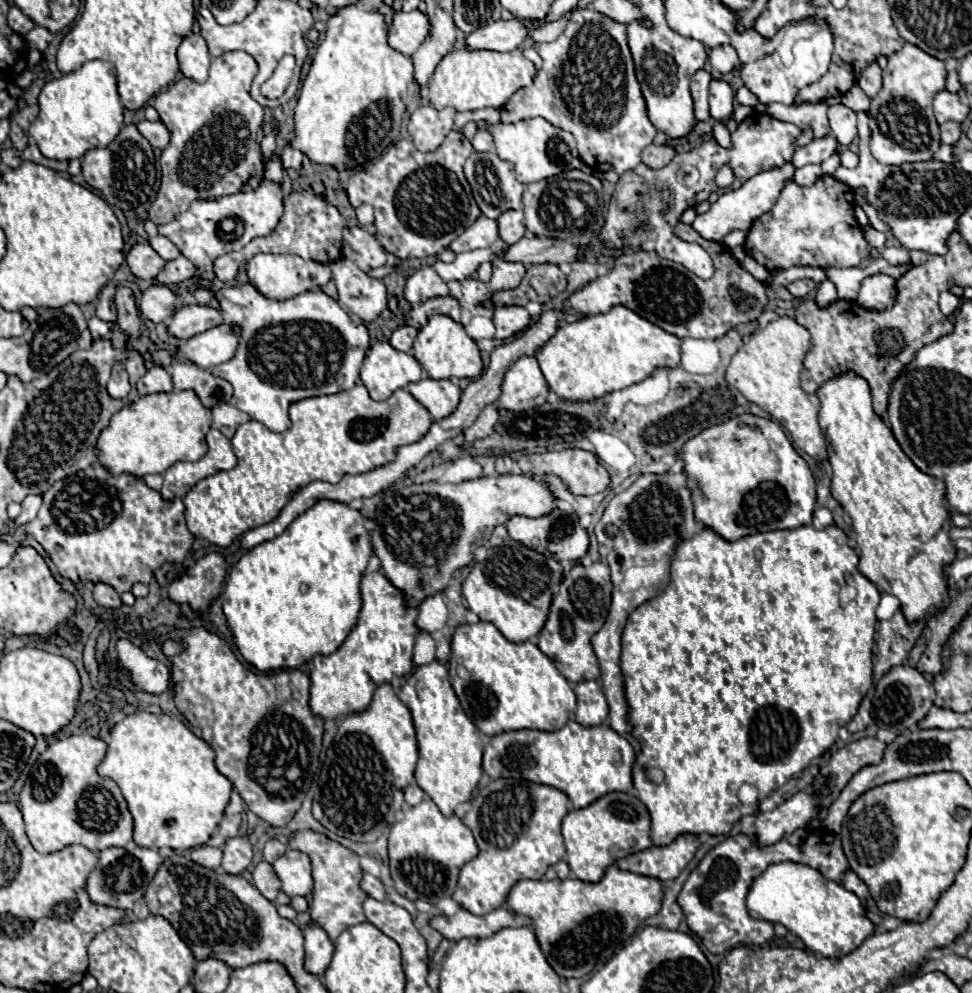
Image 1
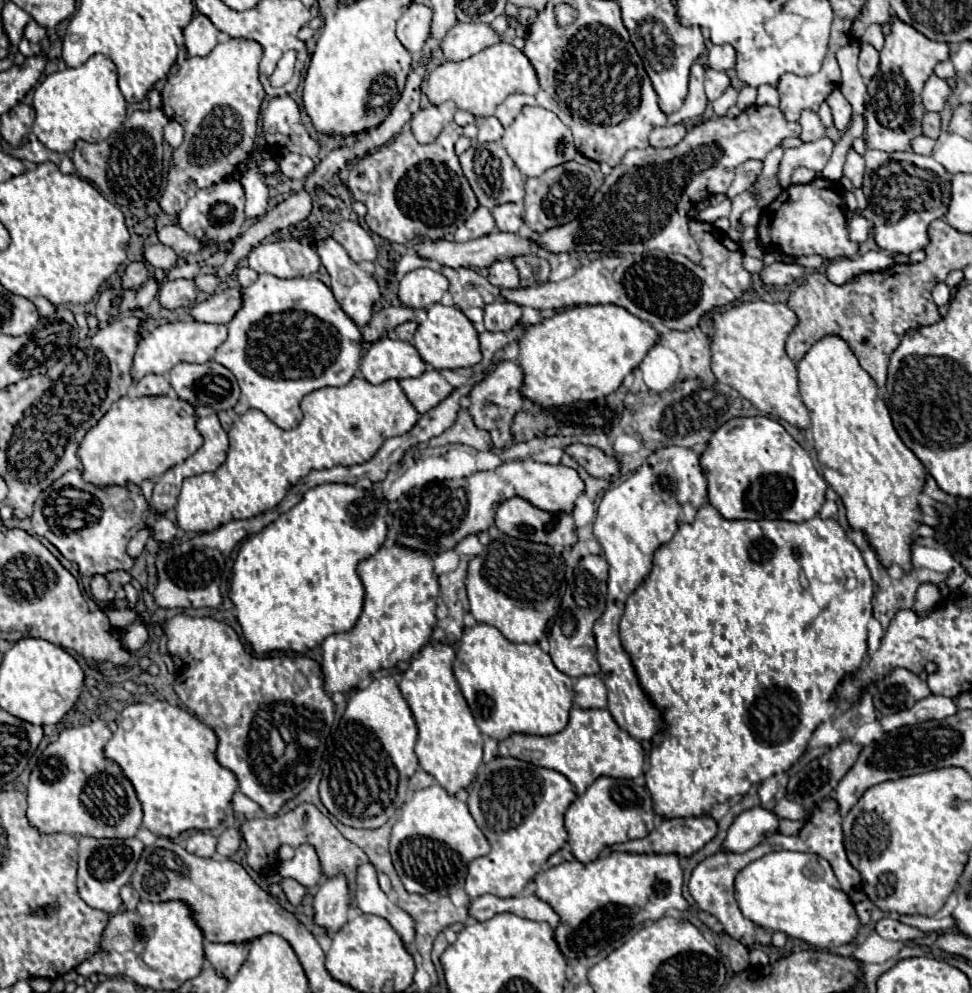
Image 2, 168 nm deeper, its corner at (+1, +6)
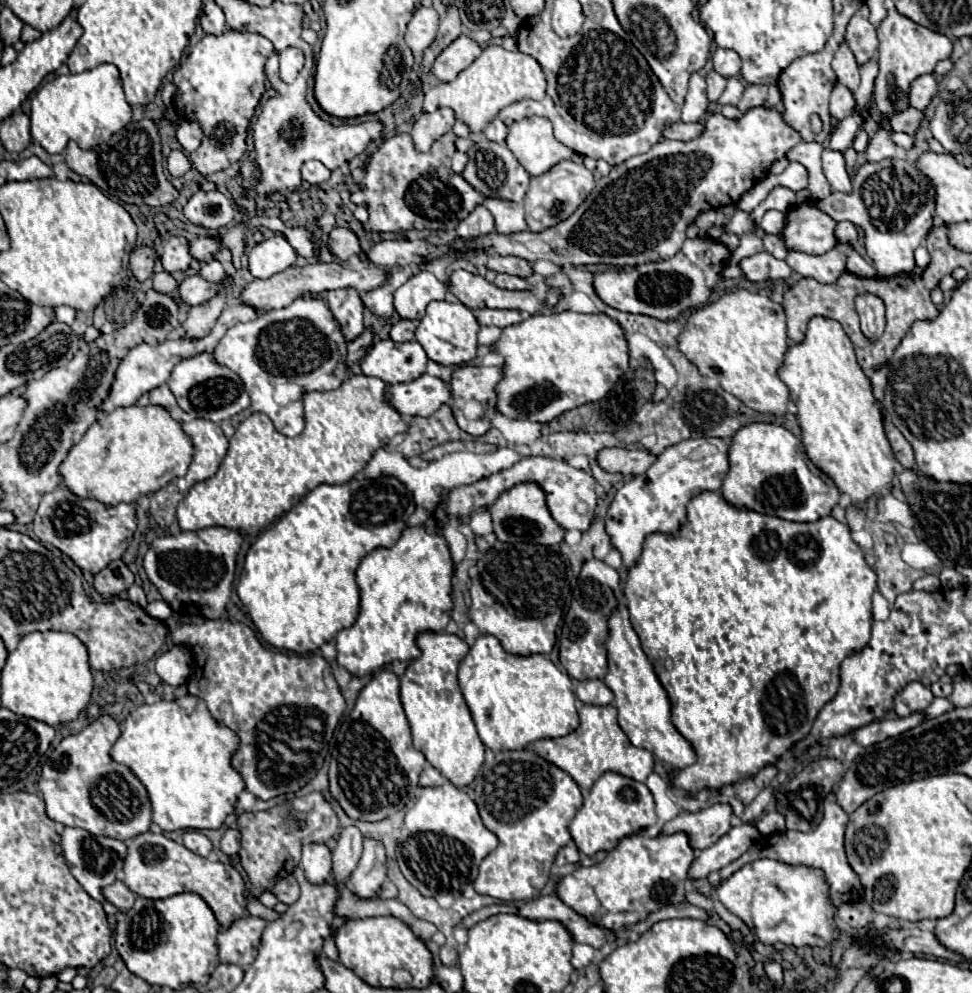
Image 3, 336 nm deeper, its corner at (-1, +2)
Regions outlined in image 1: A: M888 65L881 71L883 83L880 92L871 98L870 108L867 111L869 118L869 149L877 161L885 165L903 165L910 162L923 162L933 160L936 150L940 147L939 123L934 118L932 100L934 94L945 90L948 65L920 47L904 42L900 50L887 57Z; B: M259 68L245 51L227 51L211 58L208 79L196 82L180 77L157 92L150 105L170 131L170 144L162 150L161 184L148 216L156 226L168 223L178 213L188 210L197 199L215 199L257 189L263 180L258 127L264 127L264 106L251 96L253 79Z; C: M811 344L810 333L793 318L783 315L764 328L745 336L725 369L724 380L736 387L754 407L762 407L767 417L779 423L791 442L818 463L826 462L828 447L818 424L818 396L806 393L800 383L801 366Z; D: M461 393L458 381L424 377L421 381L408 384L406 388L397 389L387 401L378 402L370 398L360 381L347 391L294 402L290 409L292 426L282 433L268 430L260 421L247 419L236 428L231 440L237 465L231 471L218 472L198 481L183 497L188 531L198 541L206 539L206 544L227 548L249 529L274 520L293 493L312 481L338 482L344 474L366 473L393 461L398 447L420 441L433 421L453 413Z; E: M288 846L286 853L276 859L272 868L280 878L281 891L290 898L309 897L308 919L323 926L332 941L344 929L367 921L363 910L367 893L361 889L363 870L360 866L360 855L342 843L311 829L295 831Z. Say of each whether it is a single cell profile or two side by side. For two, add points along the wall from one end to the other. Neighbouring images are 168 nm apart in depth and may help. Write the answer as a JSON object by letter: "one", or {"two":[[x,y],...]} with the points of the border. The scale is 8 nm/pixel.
{"A":"one","B":"one","C":"one","D":{"two":[[404,390],[407,390],[423,406],[433,420]]},"E":{"two":[[289,848],[294,847],[301,850],[309,858],[312,876],[312,890],[309,897]]}}

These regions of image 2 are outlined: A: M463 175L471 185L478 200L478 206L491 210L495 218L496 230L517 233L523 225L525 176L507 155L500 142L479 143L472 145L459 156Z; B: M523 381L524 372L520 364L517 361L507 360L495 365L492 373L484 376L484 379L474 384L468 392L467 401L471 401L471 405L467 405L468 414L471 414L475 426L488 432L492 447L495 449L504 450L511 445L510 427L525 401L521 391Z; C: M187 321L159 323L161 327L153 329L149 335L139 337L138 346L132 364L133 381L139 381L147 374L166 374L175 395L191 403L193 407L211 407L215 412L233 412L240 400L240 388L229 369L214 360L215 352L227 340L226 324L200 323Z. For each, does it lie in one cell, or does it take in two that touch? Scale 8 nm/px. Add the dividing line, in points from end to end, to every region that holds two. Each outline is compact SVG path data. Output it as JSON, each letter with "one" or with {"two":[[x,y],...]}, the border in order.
{"A":{"two":[[522,203],[505,202],[498,204],[491,210]]},"B":"one","C":{"two":[[213,360],[199,363],[181,361],[167,375]]}}

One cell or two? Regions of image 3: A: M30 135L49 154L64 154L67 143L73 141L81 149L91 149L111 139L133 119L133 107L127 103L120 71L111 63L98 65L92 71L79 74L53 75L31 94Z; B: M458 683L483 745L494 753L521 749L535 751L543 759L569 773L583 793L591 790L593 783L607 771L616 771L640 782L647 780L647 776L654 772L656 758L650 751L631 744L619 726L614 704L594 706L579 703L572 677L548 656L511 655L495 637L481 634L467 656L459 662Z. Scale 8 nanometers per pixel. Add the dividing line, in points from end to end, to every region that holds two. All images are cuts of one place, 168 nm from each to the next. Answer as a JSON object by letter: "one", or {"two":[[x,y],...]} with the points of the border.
{"A":"one","B":{"two":[[579,703],[577,705],[579,722],[573,730],[558,737],[538,738],[525,748]]}}

